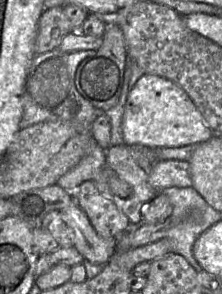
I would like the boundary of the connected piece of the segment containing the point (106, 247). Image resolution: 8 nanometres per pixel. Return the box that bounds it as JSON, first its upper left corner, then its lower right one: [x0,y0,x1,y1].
[59,199,116,264]

